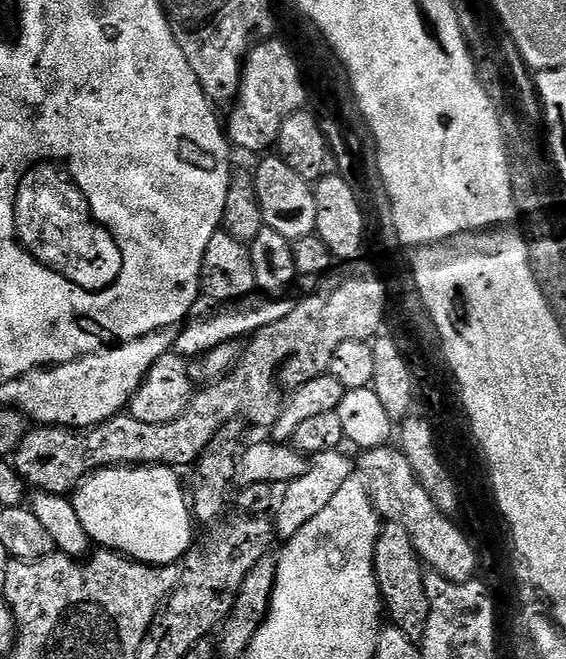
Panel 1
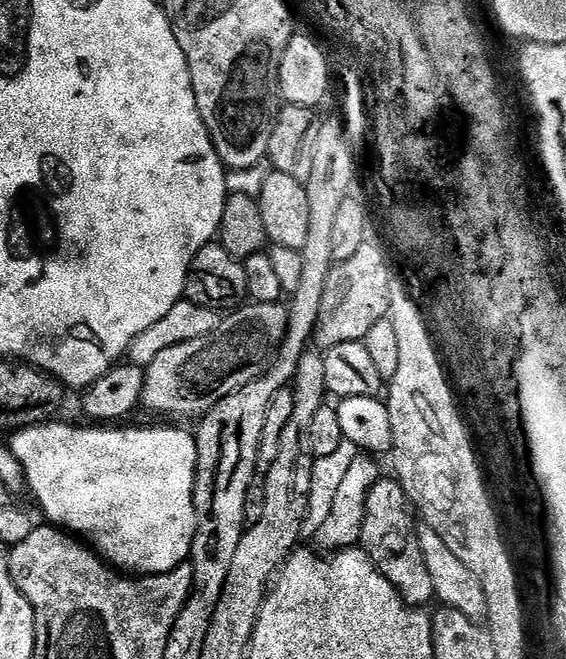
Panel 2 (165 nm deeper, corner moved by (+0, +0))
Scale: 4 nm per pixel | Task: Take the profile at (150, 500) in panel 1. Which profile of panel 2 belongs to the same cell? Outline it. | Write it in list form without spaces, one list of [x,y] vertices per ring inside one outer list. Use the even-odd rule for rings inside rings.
[[[49,422],[47,424],[35,424],[29,428],[17,428],[11,433],[10,449],[14,454],[14,458],[22,466],[24,471],[24,483],[27,491],[32,491],[32,496],[36,499],[38,507],[44,511],[44,516],[49,525],[55,526],[61,530],[67,530],[69,533],[75,534],[77,537],[83,538],[109,565],[115,566],[117,569],[123,570],[128,574],[147,574],[156,576],[159,572],[169,572],[174,570],[178,565],[185,563],[192,555],[192,539],[196,533],[196,505],[194,503],[194,489],[196,487],[196,463],[198,462],[198,450],[196,449],[196,438],[191,431],[183,432],[180,428],[120,428],[124,426],[88,426],[92,428],[75,428],[72,424],[56,424],[60,422]]]

